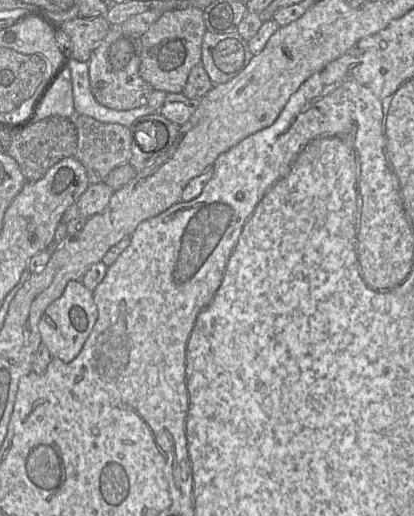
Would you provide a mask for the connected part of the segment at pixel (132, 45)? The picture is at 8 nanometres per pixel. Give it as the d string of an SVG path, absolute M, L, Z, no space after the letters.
M112 26L105 38L93 49L89 66L90 88L103 106L114 110L130 110L147 104L154 88L139 74L141 40L124 33L120 26Z

